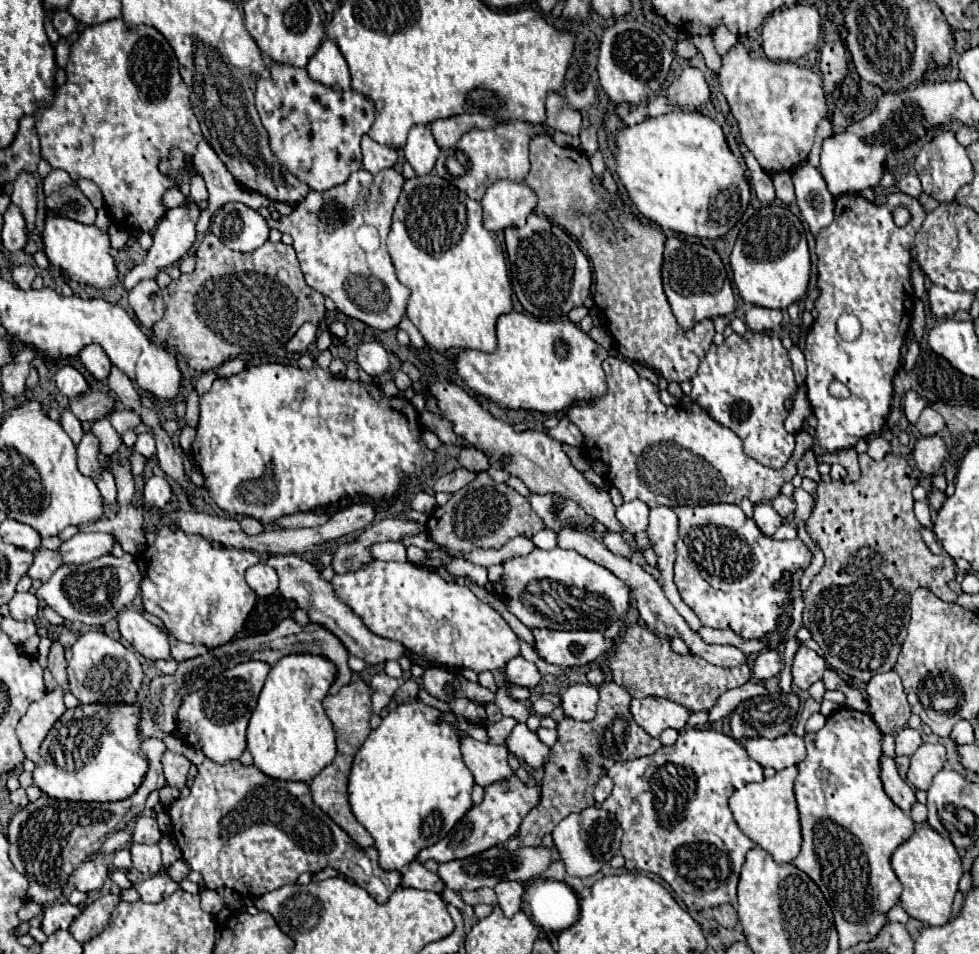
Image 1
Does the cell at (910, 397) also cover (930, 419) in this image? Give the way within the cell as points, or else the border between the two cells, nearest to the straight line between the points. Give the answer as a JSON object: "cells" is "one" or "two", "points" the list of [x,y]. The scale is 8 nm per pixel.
{"cells":"two","points":[[915,425],[915,422],[917,422],[917,420],[919,419],[921,412],[923,412],[923,410],[929,404]]}

